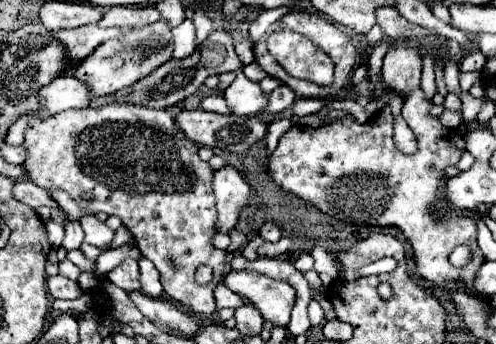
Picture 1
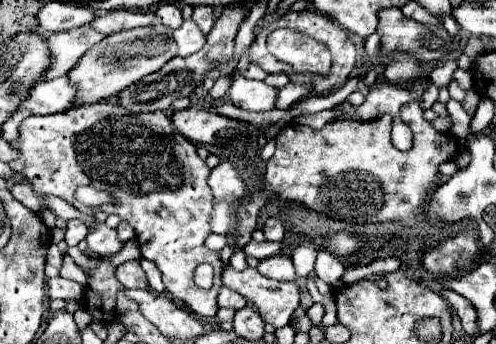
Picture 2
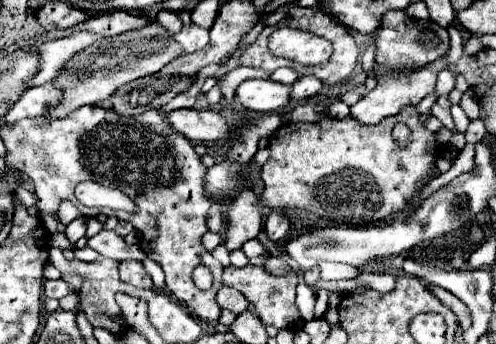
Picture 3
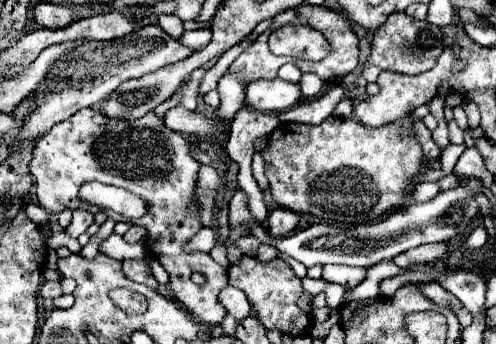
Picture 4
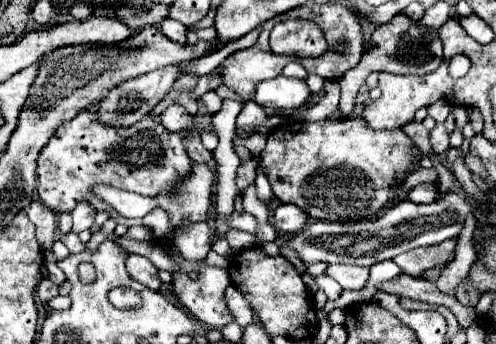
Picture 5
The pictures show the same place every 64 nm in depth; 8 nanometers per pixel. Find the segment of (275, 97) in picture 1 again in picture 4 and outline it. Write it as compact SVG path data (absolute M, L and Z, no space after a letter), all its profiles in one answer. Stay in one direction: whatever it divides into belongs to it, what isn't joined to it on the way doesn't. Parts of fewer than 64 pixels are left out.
M302 74L302 80L300 80L302 98L314 98L318 92L322 92L322 88L324 88L324 82L316 74Z

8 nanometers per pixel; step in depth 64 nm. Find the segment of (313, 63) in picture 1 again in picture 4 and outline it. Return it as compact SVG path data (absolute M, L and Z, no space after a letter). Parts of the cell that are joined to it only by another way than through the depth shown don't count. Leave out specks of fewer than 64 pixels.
M282 26L270 34L270 52L276 56L292 56L298 60L318 62L330 54L330 42L308 26Z

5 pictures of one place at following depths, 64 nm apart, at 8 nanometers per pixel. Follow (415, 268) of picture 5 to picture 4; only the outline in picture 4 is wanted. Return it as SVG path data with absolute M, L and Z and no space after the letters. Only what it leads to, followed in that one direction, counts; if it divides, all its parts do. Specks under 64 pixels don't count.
M426 244L426 246L416 246L416 248L410 248L408 252L400 254L394 258L394 262L400 266L400 268L408 268L408 266L414 266L414 264L430 264L430 262L436 262L440 258L446 256L446 244Z

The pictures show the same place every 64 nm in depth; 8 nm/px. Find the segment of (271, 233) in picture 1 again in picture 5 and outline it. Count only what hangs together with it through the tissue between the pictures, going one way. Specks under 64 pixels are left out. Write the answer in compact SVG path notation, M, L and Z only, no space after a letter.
M280 204L274 210L272 226L280 234L296 234L296 232L300 232L304 228L306 218L308 218L308 214L300 212L294 204Z

